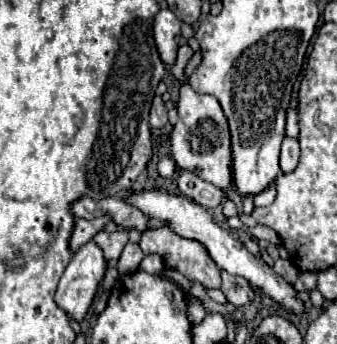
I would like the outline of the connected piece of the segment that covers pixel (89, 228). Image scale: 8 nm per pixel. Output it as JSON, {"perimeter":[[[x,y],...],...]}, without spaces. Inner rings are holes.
{"perimeter":[[[103,214],[103,216],[95,218],[95,220],[77,218],[77,220],[75,220],[73,236],[71,236],[71,240],[69,240],[69,246],[77,252],[83,244],[87,244],[89,240],[93,240],[93,236],[95,236],[97,232],[101,232],[107,222],[111,222],[111,216],[109,216],[109,214]]]}

